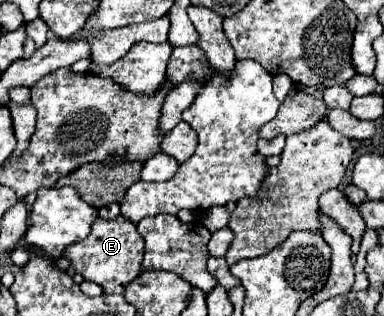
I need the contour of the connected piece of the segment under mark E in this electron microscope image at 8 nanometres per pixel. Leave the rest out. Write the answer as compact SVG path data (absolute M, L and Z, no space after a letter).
M119 216L115 220L97 218L91 226L89 238L67 248L65 256L71 260L73 268L85 278L103 288L105 294L123 294L127 284L131 284L141 274L143 260L143 238L137 232L137 226L127 218Z

